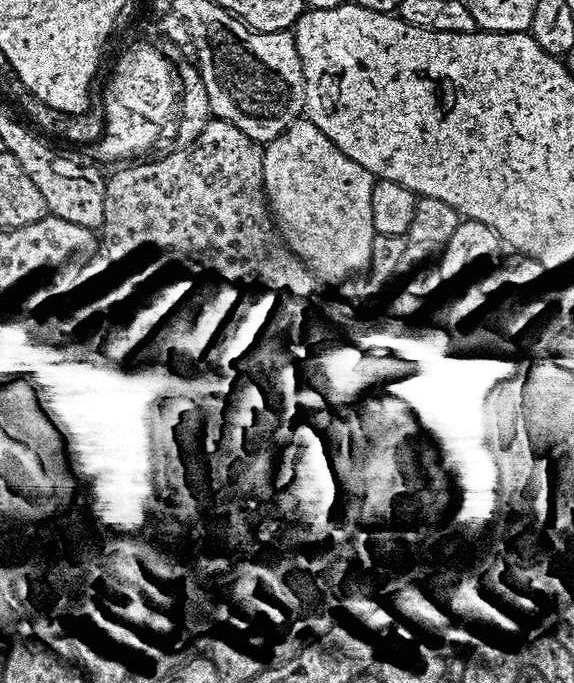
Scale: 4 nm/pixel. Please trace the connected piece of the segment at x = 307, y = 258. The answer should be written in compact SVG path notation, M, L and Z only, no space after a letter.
M301 118L293 122L285 132L281 132L278 138L274 138L264 148L264 191L268 197L270 211L279 227L282 229L284 243L287 244L288 249L303 260L317 277L325 285L331 286L333 284L336 288L341 288L342 291L348 292L352 288L352 283L359 278L360 275L365 275L370 266L370 242L374 235L372 227L372 185L374 177L371 172L367 172L361 164L354 161L345 152L340 151L339 148L333 144L332 139L328 137L318 125L312 123L311 119Z

